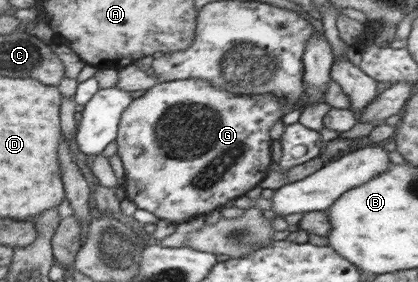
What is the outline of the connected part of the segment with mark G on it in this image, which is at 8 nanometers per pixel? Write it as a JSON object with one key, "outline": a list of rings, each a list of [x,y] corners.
{"outline":[[[194,78],[161,82],[146,89],[127,106],[118,125],[117,154],[124,167],[126,197],[139,209],[179,224],[219,210],[221,205],[245,195],[270,171],[273,161],[269,130],[277,119],[283,118],[281,105],[284,103],[270,93],[237,96]]]}

